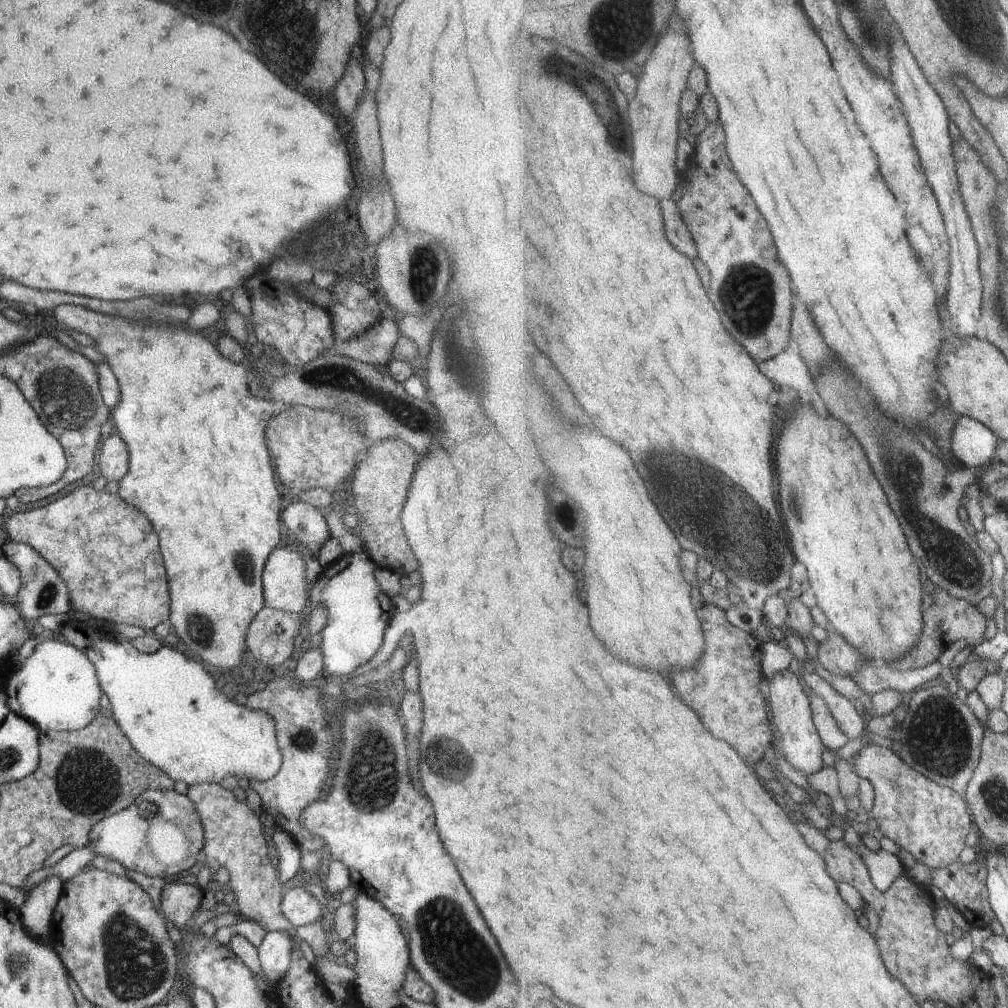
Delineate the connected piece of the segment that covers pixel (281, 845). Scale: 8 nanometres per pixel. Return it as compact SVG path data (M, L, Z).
M277 827L276 832L274 832L274 844L276 851L278 851L278 862L280 863L278 864L279 882L283 884L296 876L300 869L303 853L293 838Z

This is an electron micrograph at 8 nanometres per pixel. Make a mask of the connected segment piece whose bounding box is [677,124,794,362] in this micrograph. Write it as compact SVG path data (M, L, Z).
M710 124L700 135L700 143L694 146L694 153L683 172L683 197L677 202L683 220L687 224L697 245L699 258L708 262L712 268L712 284L710 296L720 308L720 316L724 316L726 328L756 356L760 362L770 361L783 354L792 338L792 316L794 316L794 290L792 278L782 264L772 230L758 210L752 194L744 186L737 172L727 146L727 132L722 124Z

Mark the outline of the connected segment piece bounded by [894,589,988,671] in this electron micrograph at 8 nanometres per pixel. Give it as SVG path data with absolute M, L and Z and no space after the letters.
M938 589L938 594L934 606L924 610L927 628L918 640L916 648L910 656L894 662L899 670L916 670L926 668L928 664L936 662L945 648L954 644L956 640L965 639L970 644L978 645L985 641L986 628L988 628L988 618L979 610L978 606L972 606L970 601L959 600L948 590Z

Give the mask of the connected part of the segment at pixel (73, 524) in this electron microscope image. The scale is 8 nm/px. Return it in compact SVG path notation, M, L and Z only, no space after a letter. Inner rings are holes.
M90 484L42 508L14 514L5 525L12 541L30 546L58 572L57 576L68 588L72 611L86 612L101 622L140 627L146 632L152 632L161 623L168 623L170 598L166 588L166 570L158 550L158 536L146 516L124 501L119 492L110 494L105 488L94 489Z

